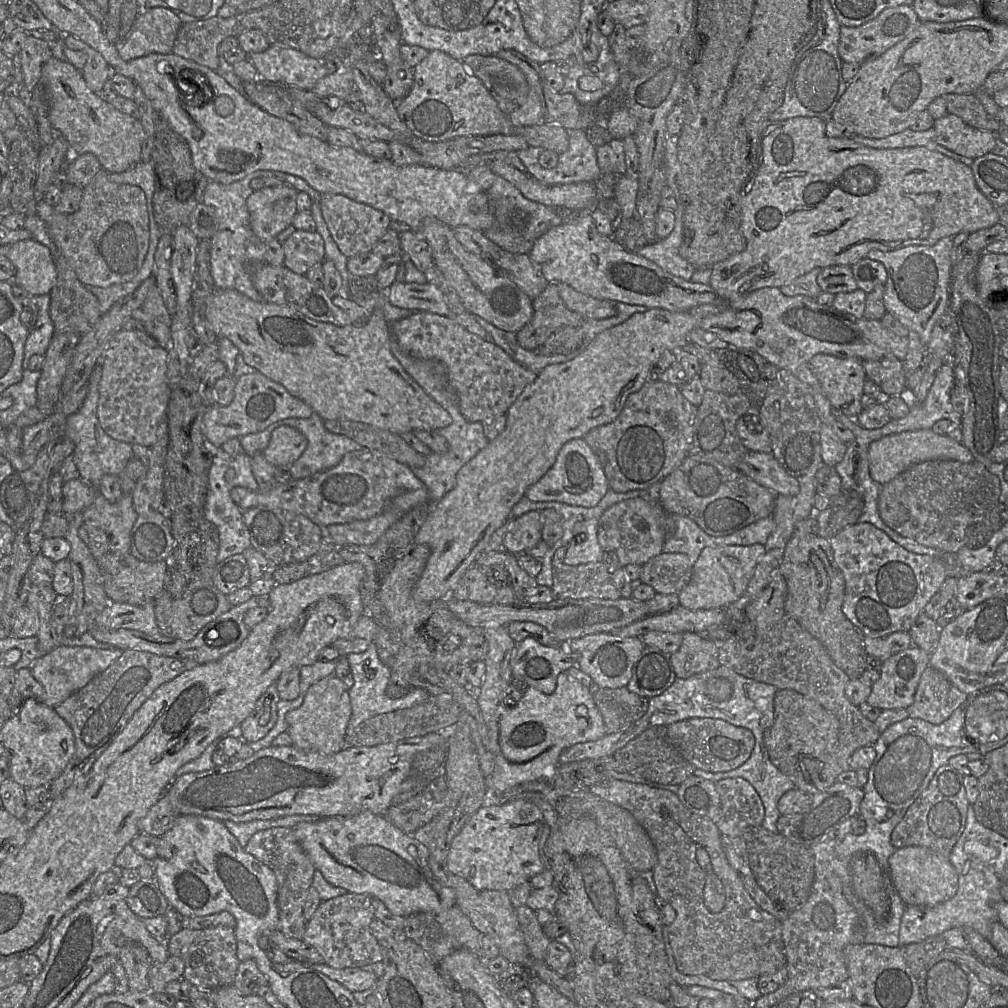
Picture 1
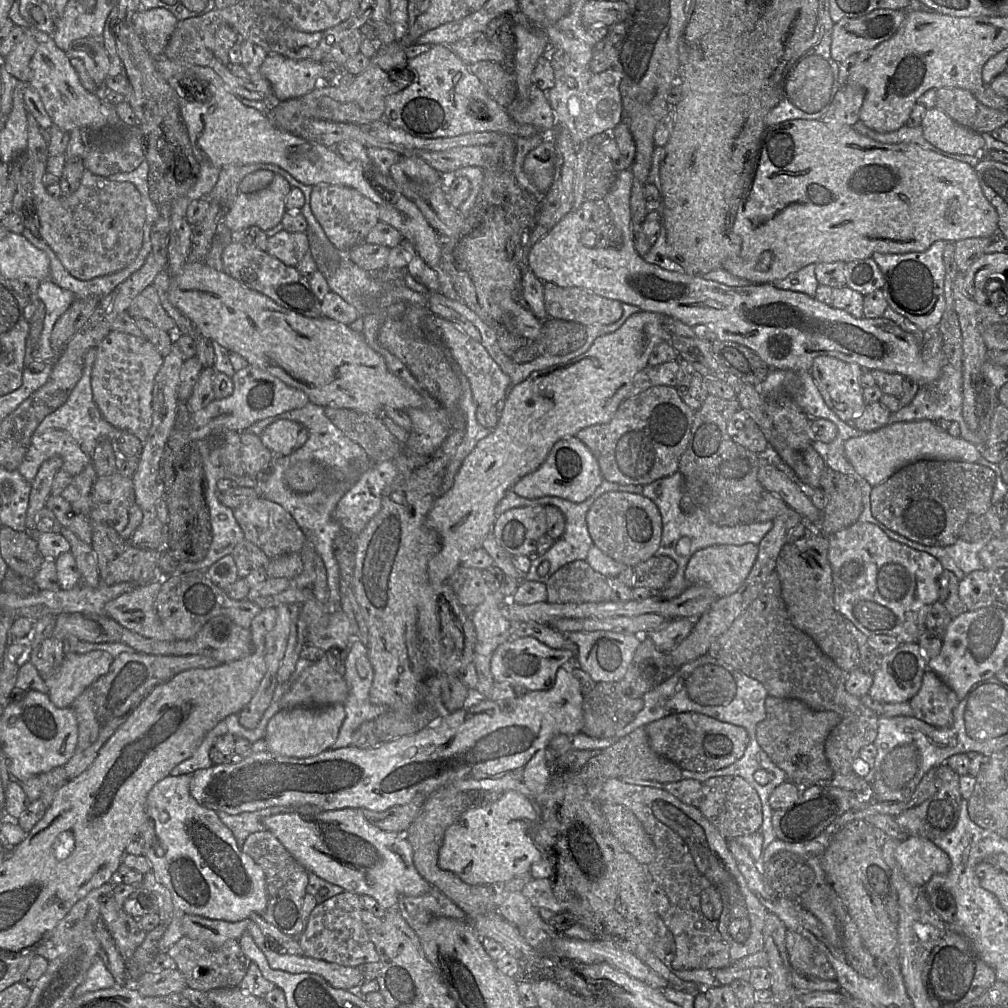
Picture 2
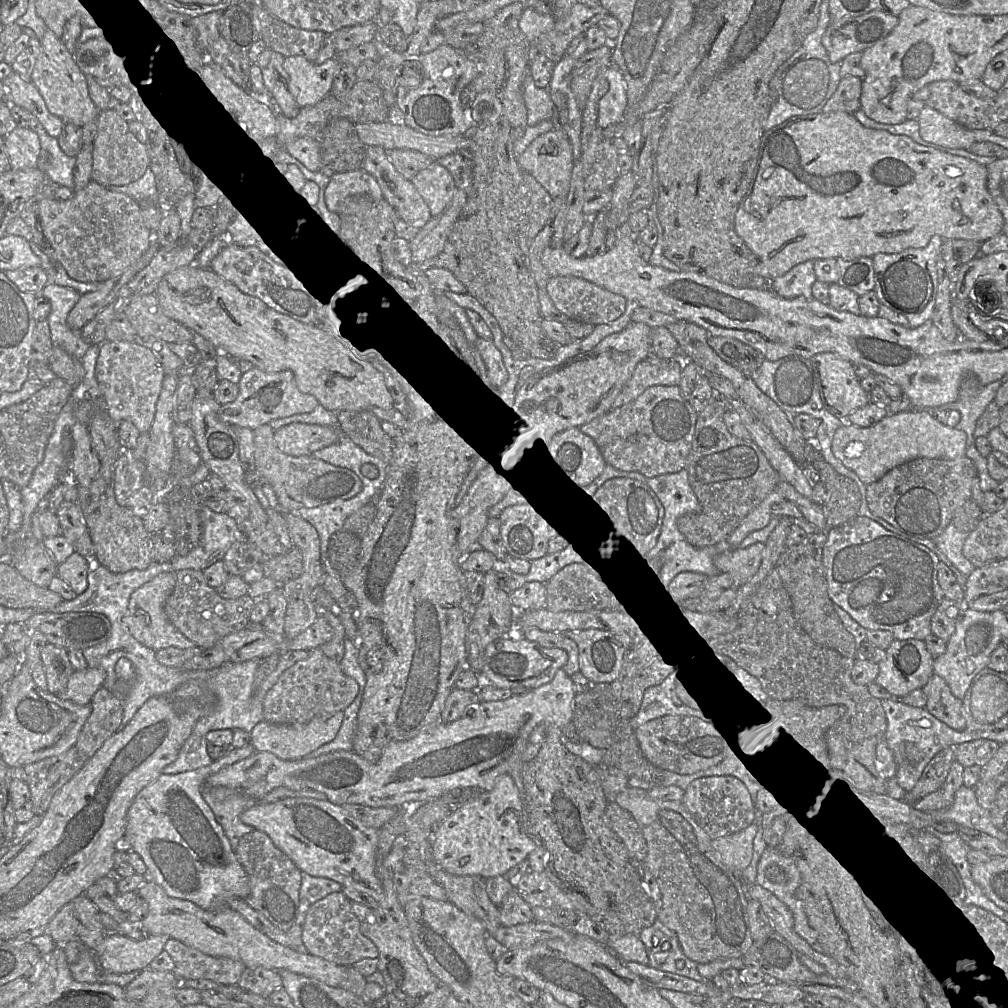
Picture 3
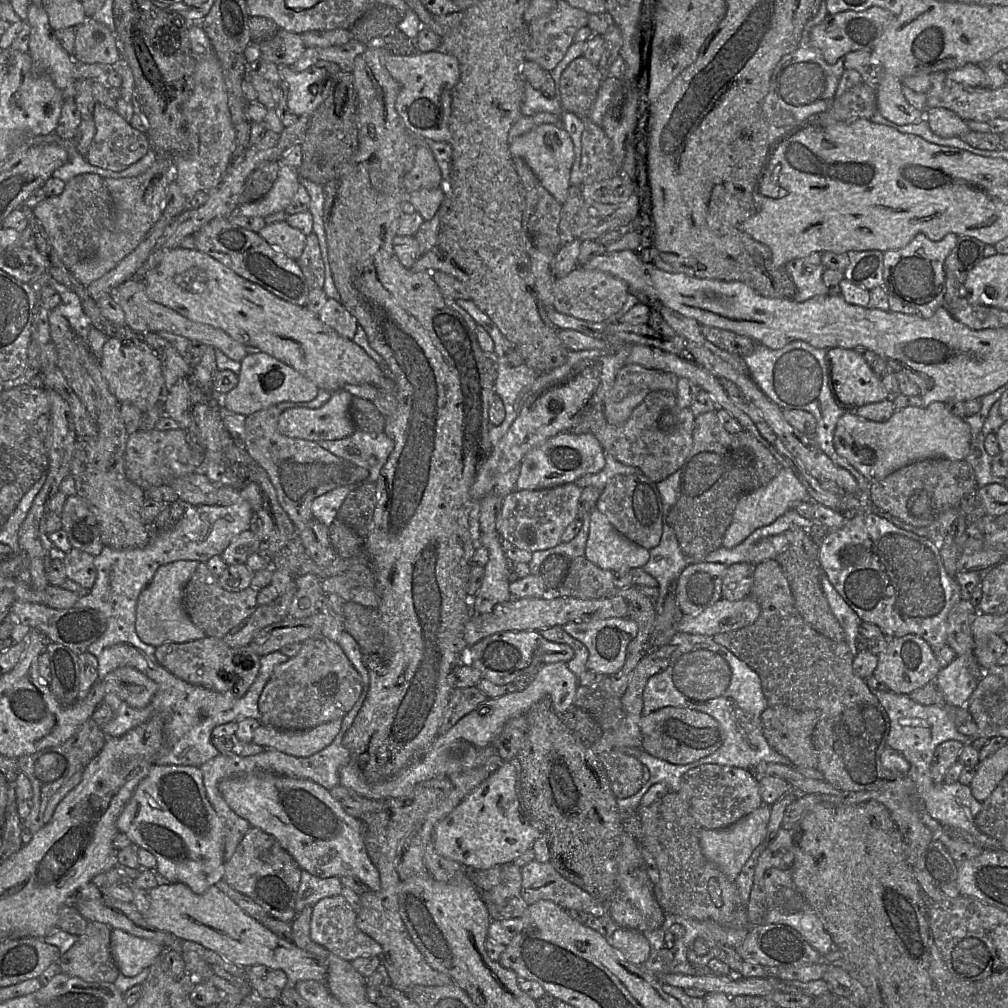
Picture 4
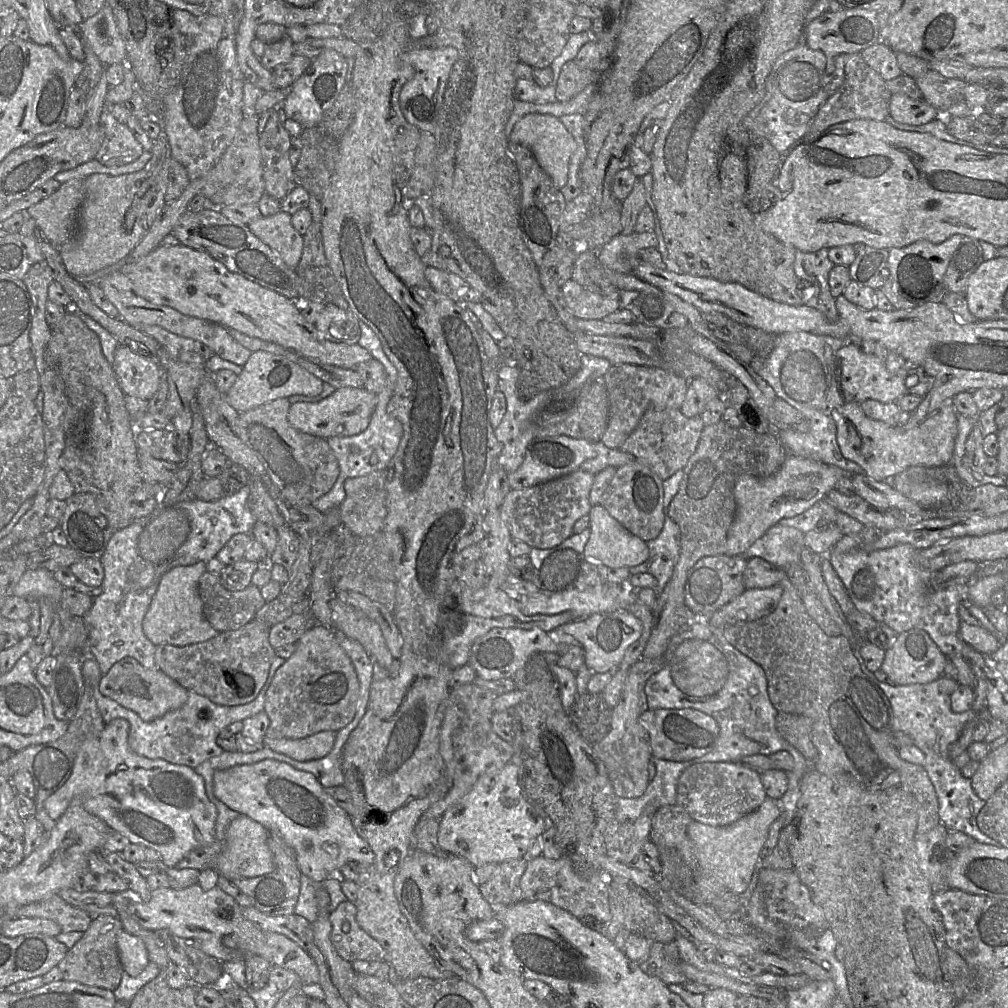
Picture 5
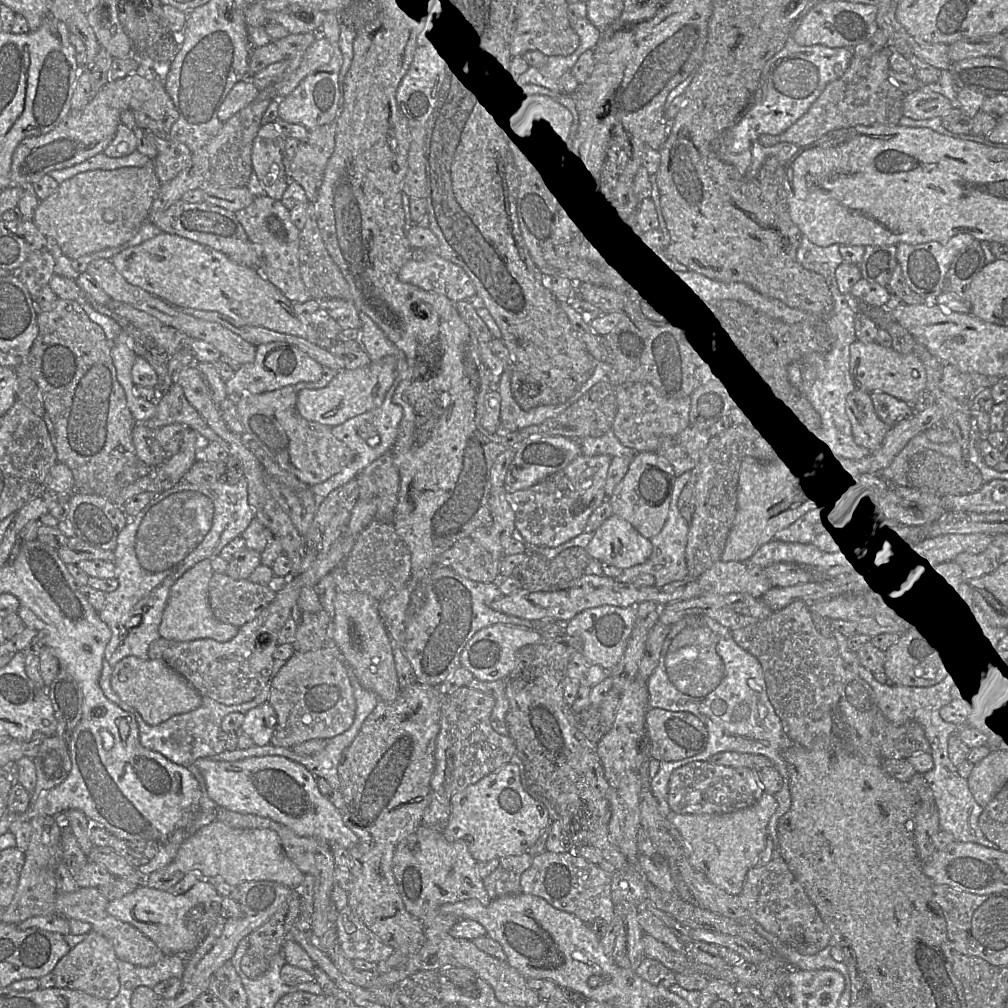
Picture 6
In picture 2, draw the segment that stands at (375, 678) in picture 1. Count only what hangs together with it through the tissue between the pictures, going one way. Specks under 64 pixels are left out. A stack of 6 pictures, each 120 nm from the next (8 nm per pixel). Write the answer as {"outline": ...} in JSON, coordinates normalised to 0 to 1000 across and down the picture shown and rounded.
{"outline":[[[357,633],[349,635],[343,653],[341,673],[345,681],[345,689],[341,696],[343,712],[336,725],[330,743],[349,739],[351,725],[362,715],[369,714],[385,703],[367,695],[366,687],[372,671],[364,641]]]}

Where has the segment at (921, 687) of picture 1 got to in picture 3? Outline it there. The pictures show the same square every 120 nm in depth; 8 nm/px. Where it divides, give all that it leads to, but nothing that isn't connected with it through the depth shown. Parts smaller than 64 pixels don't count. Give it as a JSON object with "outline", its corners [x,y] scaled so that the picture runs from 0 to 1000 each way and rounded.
{"outline":[[[926,669],[915,685],[920,694],[918,703],[924,709],[945,724],[956,724],[958,715],[954,696],[944,688],[936,673]]]}

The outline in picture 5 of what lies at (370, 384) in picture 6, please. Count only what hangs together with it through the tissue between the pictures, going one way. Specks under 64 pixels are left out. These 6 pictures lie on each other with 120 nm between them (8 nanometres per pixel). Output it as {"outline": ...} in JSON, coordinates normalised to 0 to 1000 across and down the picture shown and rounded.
{"outline":[[[339,384],[315,399],[293,399],[286,407],[286,419],[293,426],[315,433],[349,433],[362,427],[375,400],[375,393],[361,384]]]}

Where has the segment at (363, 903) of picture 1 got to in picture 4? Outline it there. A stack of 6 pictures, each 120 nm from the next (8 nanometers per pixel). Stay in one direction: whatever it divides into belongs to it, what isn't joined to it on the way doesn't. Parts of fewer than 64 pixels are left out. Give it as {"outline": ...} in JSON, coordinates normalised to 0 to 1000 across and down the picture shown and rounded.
{"outline":[[[337,887],[318,892],[311,899],[308,930],[336,950],[348,954],[356,949],[378,949],[379,939],[353,919],[354,906]]]}

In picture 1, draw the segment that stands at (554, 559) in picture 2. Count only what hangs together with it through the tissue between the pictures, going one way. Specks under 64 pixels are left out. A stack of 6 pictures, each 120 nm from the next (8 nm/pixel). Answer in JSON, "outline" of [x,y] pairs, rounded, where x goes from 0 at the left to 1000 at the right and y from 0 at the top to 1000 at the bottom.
{"outline":[[[604,484],[603,487],[601,488],[600,492],[595,496],[595,498],[590,503],[586,503],[586,504],[580,504],[580,503],[576,503],[576,502],[567,502],[567,501],[563,501],[563,500],[561,500],[558,498],[552,498],[552,497],[529,498],[529,497],[525,496],[522,492],[518,493],[515,496],[515,498],[509,502],[509,504],[507,506],[508,514],[518,512],[519,510],[521,510],[525,507],[537,508],[538,506],[541,506],[543,504],[547,504],[547,505],[551,506],[559,514],[559,531],[558,531],[558,533],[548,543],[546,543],[546,545],[543,547],[543,549],[541,550],[541,552],[539,554],[534,555],[538,559],[538,563],[537,563],[537,566],[535,567],[535,569],[531,572],[533,579],[536,581],[543,581],[544,583],[547,584],[547,582],[549,580],[548,557],[549,557],[550,550],[552,549],[553,545],[555,545],[555,544],[562,544],[562,549],[561,549],[561,552],[559,555],[559,559],[562,561],[571,562],[571,561],[582,560],[582,559],[587,559],[587,558],[597,558],[599,547],[593,538],[593,518],[594,518],[596,511],[598,510],[598,508],[601,505],[603,505],[607,501],[609,501],[613,498],[616,498],[618,496],[623,496],[623,495],[627,495],[630,493],[634,493],[636,491],[636,489],[641,489],[639,487],[640,487],[639,485],[636,485],[636,486],[627,486],[627,487],[623,487],[623,488],[619,488],[619,489],[614,489],[614,488],[610,488]]]}

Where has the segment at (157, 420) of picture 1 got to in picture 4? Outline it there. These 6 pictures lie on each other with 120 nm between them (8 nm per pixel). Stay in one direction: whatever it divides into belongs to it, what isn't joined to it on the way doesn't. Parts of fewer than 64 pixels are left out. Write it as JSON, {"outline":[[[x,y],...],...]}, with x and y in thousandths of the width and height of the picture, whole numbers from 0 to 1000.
{"outline":[[[108,335],[104,339],[99,357],[100,370],[119,401],[128,399],[145,409],[160,399],[167,387],[164,387],[160,360],[152,346],[142,337],[130,338],[134,341],[124,341],[117,335]]]}

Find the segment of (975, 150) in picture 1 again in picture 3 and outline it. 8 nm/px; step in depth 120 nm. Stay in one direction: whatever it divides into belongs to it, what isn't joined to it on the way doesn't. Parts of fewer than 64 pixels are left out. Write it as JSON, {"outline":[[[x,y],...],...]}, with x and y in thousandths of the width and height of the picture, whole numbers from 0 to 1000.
{"outline":[[[918,104],[911,117],[915,137],[944,148],[961,149],[967,142],[968,129],[960,128]]]}

